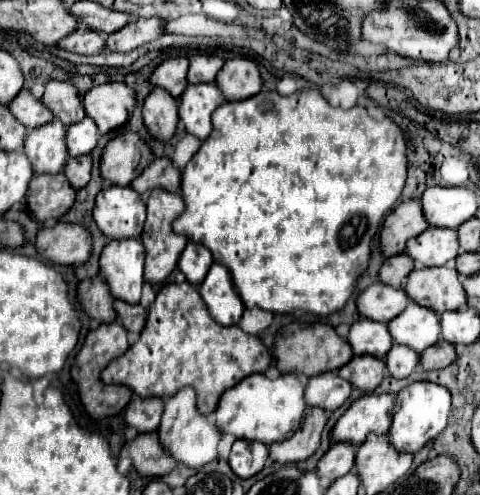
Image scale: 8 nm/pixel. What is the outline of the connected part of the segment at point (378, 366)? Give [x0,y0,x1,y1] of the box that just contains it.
[339,354,385,392]

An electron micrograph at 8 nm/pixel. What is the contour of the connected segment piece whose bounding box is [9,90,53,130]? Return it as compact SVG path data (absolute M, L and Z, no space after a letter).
M21 90L15 96L15 100L9 104L9 110L29 130L53 120L53 114L37 98L33 98L27 90Z

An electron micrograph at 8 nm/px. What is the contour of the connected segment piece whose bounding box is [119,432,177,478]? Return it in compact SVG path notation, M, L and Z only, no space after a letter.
M157 432L139 434L133 440L125 442L119 458L125 458L125 456L129 456L133 460L133 466L141 476L151 476L151 478L161 478L161 476L169 474L177 464L161 448Z

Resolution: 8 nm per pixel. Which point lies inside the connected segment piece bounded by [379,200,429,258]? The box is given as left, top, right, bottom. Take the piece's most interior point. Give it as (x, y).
(406, 221)

